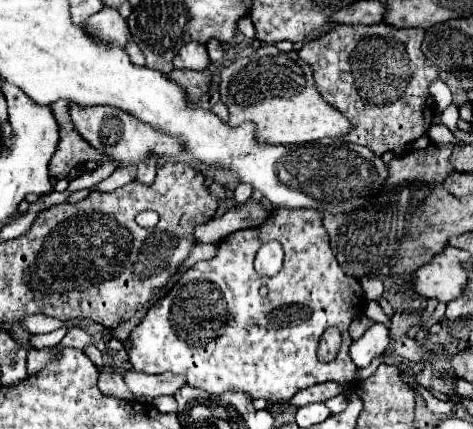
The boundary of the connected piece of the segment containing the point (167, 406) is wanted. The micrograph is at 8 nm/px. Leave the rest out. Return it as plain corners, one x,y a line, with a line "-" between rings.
157,397
157,399
153,399
153,405
161,413
177,413
177,401
173,397

